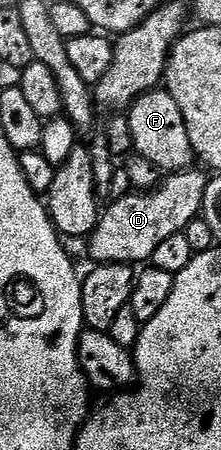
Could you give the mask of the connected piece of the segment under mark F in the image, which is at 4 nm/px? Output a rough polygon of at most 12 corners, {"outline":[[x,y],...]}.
{"outline":[[166,88],[129,107],[134,153],[162,172],[197,155]]}

